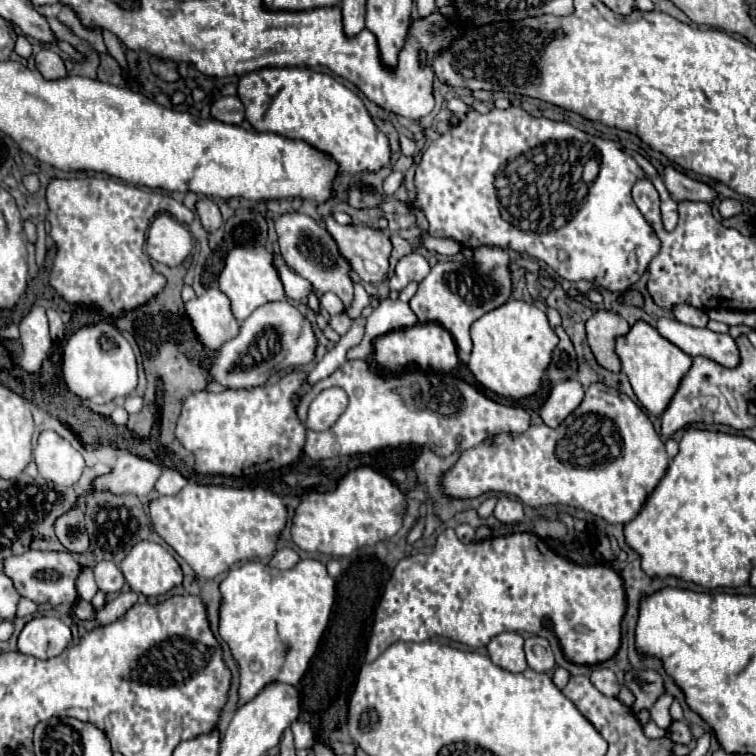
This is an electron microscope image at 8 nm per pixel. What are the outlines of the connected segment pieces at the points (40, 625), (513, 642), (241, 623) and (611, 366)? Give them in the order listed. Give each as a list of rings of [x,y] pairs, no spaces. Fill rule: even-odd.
[[[39,616],[24,625],[18,635],[18,651],[36,659],[60,655],[72,641],[70,627],[58,617]]]
[[[502,633],[496,635],[490,643],[488,643],[488,655],[490,659],[510,671],[510,673],[522,673],[528,665],[526,665],[526,655],[524,655],[524,639],[518,633]]]
[[[300,559],[292,569],[280,571],[270,565],[250,561],[242,567],[230,569],[228,577],[220,583],[220,593],[220,635],[228,641],[240,669],[240,705],[250,701],[254,695],[258,695],[258,691],[262,691],[264,685],[272,681],[298,687],[312,658],[320,649],[334,607],[336,583],[328,575],[324,563],[318,559]]]
[[[606,309],[596,311],[586,321],[588,345],[590,345],[598,365],[602,365],[604,369],[608,369],[612,373],[620,371],[618,357],[614,353],[614,337],[624,335],[628,329],[630,329],[630,325],[618,313],[606,311]]]

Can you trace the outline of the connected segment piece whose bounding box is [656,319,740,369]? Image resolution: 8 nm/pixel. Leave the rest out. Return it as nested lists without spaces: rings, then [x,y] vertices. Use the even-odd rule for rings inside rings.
[[[658,319],[656,329],[662,337],[672,341],[676,347],[680,347],[684,353],[692,357],[708,357],[716,363],[720,363],[726,369],[734,369],[740,363],[740,351],[736,341],[730,335],[714,333],[710,329],[698,329],[684,323],[678,323],[676,319]]]

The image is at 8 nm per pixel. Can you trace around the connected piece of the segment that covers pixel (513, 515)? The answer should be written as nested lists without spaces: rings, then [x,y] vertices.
[[[504,495],[504,497],[498,499],[496,509],[494,509],[494,515],[496,515],[502,523],[518,523],[518,521],[522,521],[524,511],[522,511],[520,501],[510,499],[510,497]]]

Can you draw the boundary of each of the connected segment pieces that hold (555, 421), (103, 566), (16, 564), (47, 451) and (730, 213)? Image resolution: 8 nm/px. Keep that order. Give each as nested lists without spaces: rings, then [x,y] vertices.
[[[566,381],[552,387],[546,403],[538,409],[540,419],[544,425],[556,429],[582,401],[584,389],[578,381]]]
[[[100,561],[94,567],[94,579],[100,591],[104,591],[106,595],[116,595],[122,591],[122,587],[126,585],[124,573],[120,571],[120,567],[112,561]]]
[[[26,551],[4,561],[4,573],[14,581],[14,587],[22,597],[32,599],[34,603],[50,605],[76,605],[78,589],[76,579],[82,573],[82,565],[68,551]]]
[[[42,431],[34,447],[34,461],[38,473],[58,485],[74,485],[84,469],[82,455],[58,433]]]
[[[722,199],[720,201],[720,215],[722,217],[734,217],[738,213],[742,213],[740,201],[736,201],[736,199]]]

